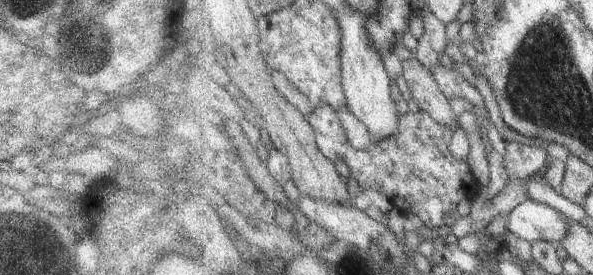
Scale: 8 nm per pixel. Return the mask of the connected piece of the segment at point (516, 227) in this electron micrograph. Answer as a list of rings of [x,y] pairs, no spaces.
[[[534,198],[509,212],[508,220],[509,232],[533,243],[547,240],[559,245],[570,230],[570,222],[562,211]]]

